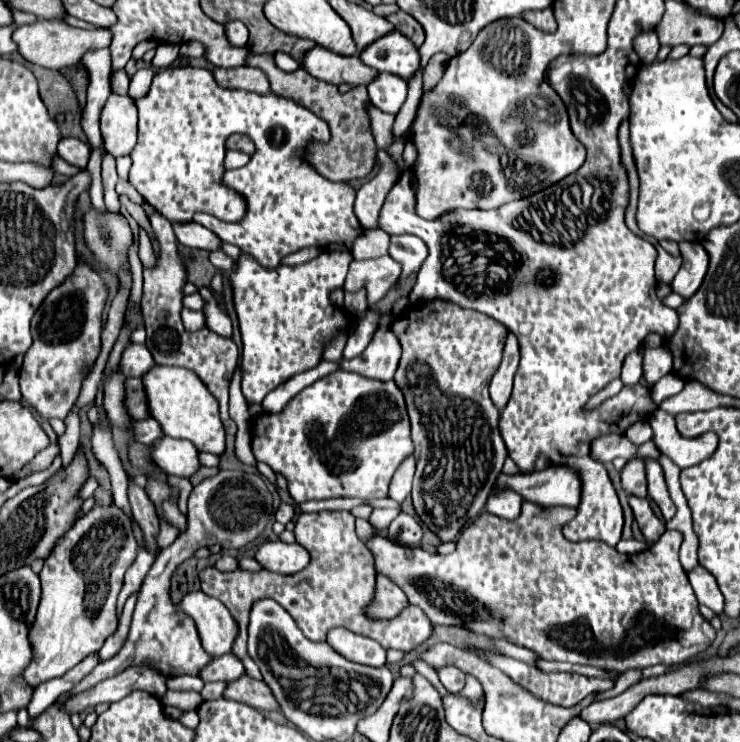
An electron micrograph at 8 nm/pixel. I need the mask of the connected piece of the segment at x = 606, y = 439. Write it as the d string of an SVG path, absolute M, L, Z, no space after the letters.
M609 434L593 440L593 458L595 460L611 462L617 456L621 456L625 460L629 460L629 456L643 456L643 458L653 456L653 458L657 458L659 450L653 444L653 440L649 440L641 446L635 446L625 435Z

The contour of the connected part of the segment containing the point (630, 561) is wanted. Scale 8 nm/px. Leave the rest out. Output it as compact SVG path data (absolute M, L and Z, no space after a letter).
M523 502L521 506L521 514L519 518L515 520L505 520L505 518L499 518L499 516L493 516L489 512L481 512L481 516L473 518L469 522L469 526L465 526L461 530L461 536L457 538L457 548L453 554L447 554L447 556L439 556L439 554L431 554L431 552L425 552L421 548L401 548L393 542L389 542L387 538L383 538L381 534L375 534L373 540L367 542L367 548L373 552L373 558L375 558L375 568L379 568L381 574L389 576L397 586L403 588L405 596L409 598L411 604L419 606L433 624L443 624L443 626L463 626L475 634L481 634L481 636L487 636L487 638L505 638L509 640L511 644L515 646L523 646L523 648L529 648L531 652L535 652L539 658L545 658L545 660L561 660L561 662L571 662L571 664L587 664L587 666L597 666L597 668L603 668L603 670L611 670L611 672L625 672L625 670L631 670L631 668L647 668L647 666L653 666L653 664L665 664L665 666L679 666L679 664L687 664L695 654L703 652L711 640L715 640L715 630L709 622L703 622L701 630L703 630L703 636L707 642L703 644L693 644L693 646L681 646L677 642L677 634L679 630L685 630L685 628L691 628L691 622L693 622L693 612L697 612L697 598L693 594L693 588L687 580L687 574L679 562L679 546L681 546L681 534L679 532L673 532L673 530L667 530L661 540L657 544L653 544L651 548L647 548L645 552L639 552L639 554L621 554L617 552L615 548L609 548L607 544L601 544L601 542L569 542L565 540L562 534L562 526L572 520L576 516L577 510L575 507L562 507L553 506L553 508L545 508L545 506L539 506L539 504L533 504L533 502Z

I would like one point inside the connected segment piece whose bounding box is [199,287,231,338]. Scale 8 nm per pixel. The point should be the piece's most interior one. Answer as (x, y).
(216, 320)

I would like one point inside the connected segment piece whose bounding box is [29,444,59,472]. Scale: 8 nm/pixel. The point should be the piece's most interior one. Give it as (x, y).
(43, 460)

